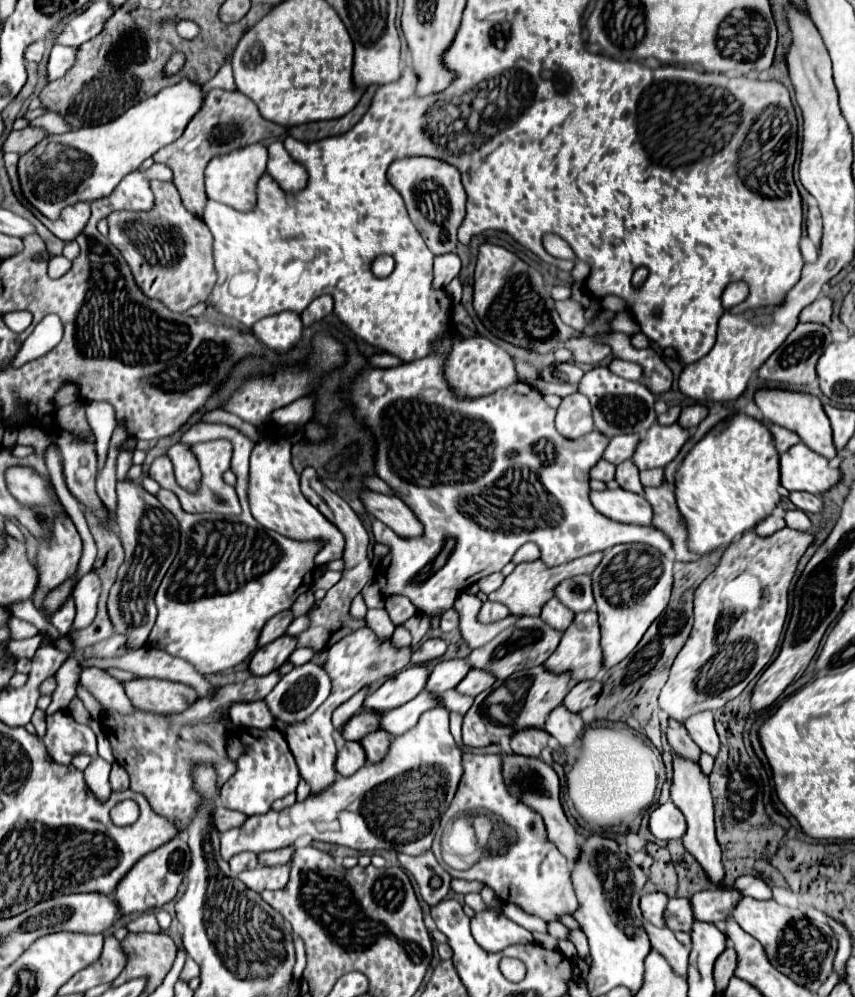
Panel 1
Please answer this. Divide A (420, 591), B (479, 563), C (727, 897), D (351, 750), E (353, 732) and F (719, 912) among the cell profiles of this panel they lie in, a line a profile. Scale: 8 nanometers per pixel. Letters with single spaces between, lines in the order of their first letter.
A B
C F
D
E

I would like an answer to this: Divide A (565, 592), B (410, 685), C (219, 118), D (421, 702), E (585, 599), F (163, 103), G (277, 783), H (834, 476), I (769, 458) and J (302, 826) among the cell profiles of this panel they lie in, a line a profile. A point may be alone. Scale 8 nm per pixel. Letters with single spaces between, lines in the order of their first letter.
A E
B
C
D
F
G
H
I
J

